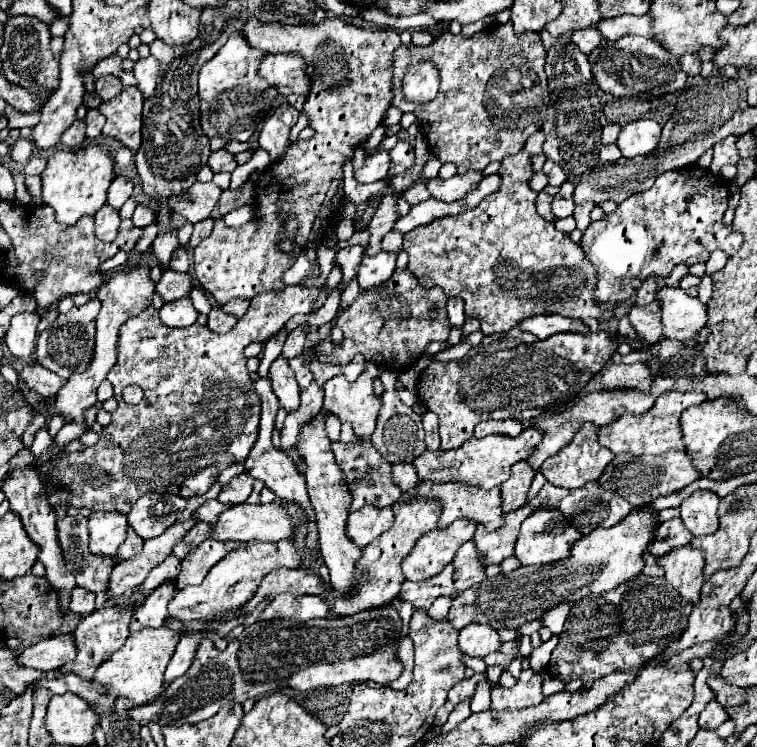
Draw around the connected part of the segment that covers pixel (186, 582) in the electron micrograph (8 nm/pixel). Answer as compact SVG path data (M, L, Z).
M204 540L196 548L190 550L190 554L182 560L182 572L176 580L176 590L182 590L186 586L200 584L204 576L210 572L214 564L218 564L230 550L244 546L242 542L218 542L218 540Z

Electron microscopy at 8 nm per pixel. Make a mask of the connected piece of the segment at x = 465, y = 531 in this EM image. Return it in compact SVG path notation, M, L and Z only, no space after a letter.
M460 518L442 530L432 530L424 534L410 556L402 562L406 580L420 582L440 574L446 564L450 564L458 552L458 548L474 538L476 522L468 518Z

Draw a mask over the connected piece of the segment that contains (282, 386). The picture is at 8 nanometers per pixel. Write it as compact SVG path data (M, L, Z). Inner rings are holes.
M282 356L272 362L268 378L272 380L272 388L280 400L280 406L286 412L294 412L300 402L300 388L298 388L298 382L294 378L292 368L288 366L288 362Z

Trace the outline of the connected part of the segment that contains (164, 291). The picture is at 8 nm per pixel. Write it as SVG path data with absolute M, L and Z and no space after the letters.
M166 268L164 274L162 274L162 280L156 284L156 292L166 300L166 302L172 302L172 300L178 300L178 298L184 298L192 292L194 288L194 278L192 274L182 274L182 272L176 272L172 268Z

